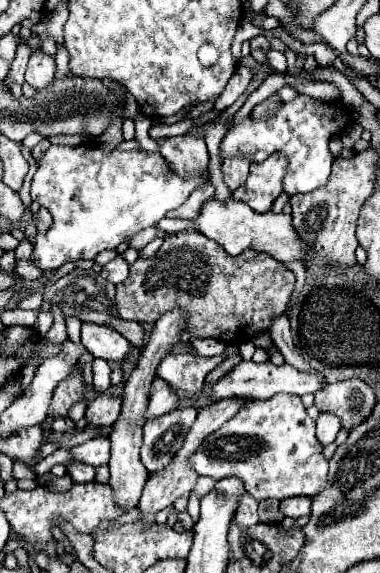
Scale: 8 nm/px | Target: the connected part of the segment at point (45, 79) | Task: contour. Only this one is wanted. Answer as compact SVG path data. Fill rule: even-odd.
M40 49L30 55L28 69L26 69L28 85L32 85L34 89L42 89L54 81L54 73L56 73L56 63L54 63L52 55L48 55Z

